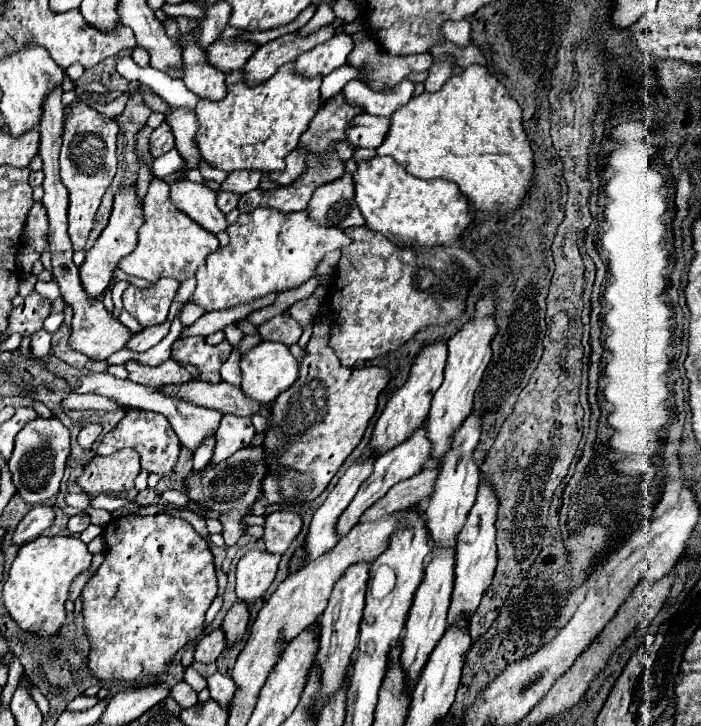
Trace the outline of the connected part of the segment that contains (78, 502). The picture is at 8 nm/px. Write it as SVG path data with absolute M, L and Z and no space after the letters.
M84 492L68 494L68 496L66 496L66 504L68 504L68 506L74 506L74 508L78 508L78 510L86 510L86 508L90 508L90 498L88 498Z

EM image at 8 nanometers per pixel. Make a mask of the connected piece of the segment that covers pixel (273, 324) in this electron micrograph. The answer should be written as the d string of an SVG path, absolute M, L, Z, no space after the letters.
M284 312L258 326L258 334L262 340L272 340L272 342L282 342L286 346L292 346L298 342L302 334L302 326L288 312Z

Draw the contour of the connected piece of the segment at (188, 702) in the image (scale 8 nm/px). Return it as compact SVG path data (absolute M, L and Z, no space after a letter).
M178 682L176 686L172 686L170 696L180 704L180 708L190 708L192 704L198 702L194 688L190 684L186 684L186 682Z

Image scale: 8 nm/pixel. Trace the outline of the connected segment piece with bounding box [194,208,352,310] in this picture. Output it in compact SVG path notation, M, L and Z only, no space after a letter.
M256 208L254 212L240 214L236 224L228 226L226 232L230 234L230 244L226 248L218 248L216 252L208 254L206 262L196 272L198 286L194 290L194 300L198 306L204 306L206 310L224 310L224 308L238 306L240 302L250 302L258 296L266 296L270 292L282 292L282 290L296 288L314 274L316 264L326 252L344 248L352 242L340 228L334 228L334 226L328 228L328 226L316 224L308 216L308 212L286 214L274 208Z

